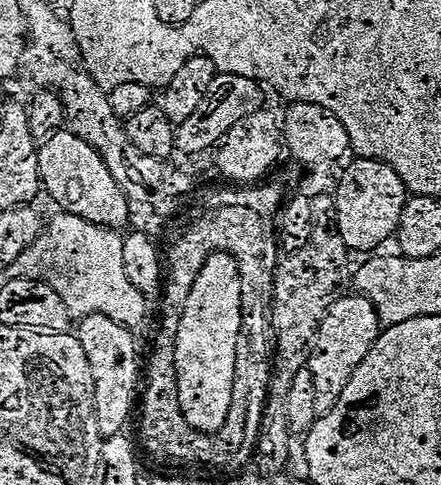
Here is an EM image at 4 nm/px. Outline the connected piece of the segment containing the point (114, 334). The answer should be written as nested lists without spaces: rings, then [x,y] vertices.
[[[95,314],[80,321],[77,337],[93,370],[99,430],[105,438],[120,437],[133,414],[134,404],[136,407],[143,378],[143,367],[139,364],[139,352],[135,342],[136,335],[123,325]]]

